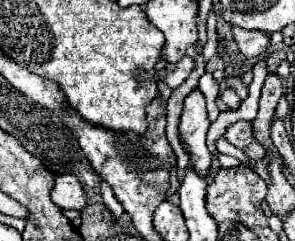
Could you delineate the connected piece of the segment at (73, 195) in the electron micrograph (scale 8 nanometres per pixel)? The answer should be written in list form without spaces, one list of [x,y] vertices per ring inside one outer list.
[[[73,174],[55,176],[55,186],[51,190],[51,200],[59,208],[69,208],[69,210],[83,210],[87,206],[85,192],[83,192],[79,180]]]

